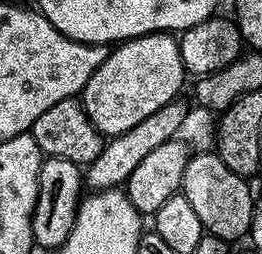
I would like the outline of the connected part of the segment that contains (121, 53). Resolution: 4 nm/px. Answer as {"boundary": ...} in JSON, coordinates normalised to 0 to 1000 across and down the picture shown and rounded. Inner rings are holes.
{"boundary":[[[649,126],[553,134],[531,150],[485,150],[408,209],[397,252],[382,252],[366,283],[351,283],[351,315],[336,315],[336,331],[317,346],[305,398],[328,429],[336,472],[351,472],[351,488],[385,528],[397,535],[469,528],[489,520],[489,504],[519,504],[534,472],[565,472],[565,457],[611,441],[626,409],[668,398],[691,374],[679,366],[695,354],[695,319],[714,319],[714,307],[687,220],[679,150]]]}

